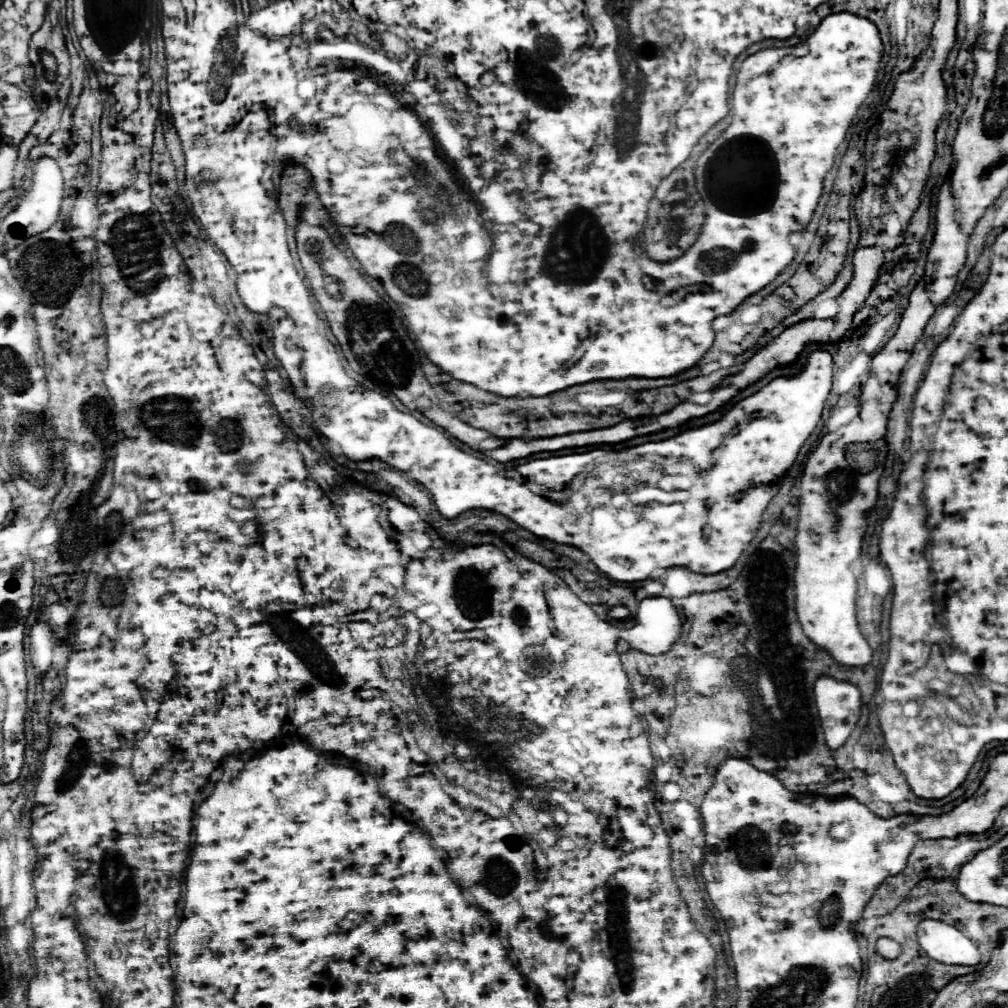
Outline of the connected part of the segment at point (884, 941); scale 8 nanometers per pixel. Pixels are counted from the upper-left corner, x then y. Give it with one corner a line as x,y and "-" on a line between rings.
879,938
877,940
877,952
887,960
895,960
901,954
901,946
899,946
899,942
895,942
891,938

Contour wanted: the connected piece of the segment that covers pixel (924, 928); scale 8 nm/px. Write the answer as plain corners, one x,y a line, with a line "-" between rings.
923,920
917,926
917,938
929,958
941,964
977,966
983,960
981,946
969,940
955,926
941,920

